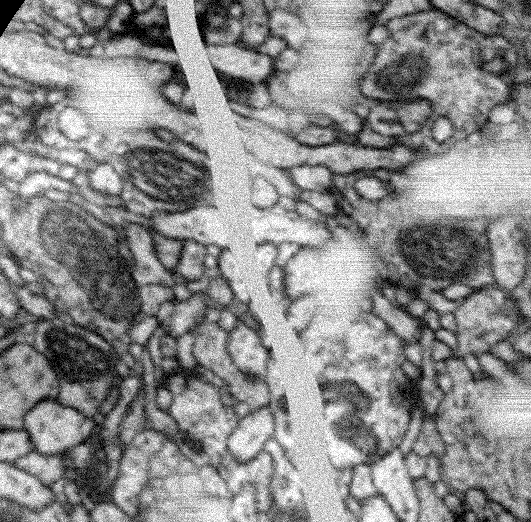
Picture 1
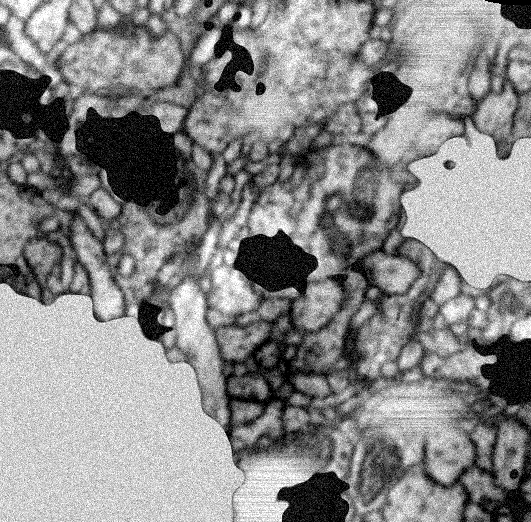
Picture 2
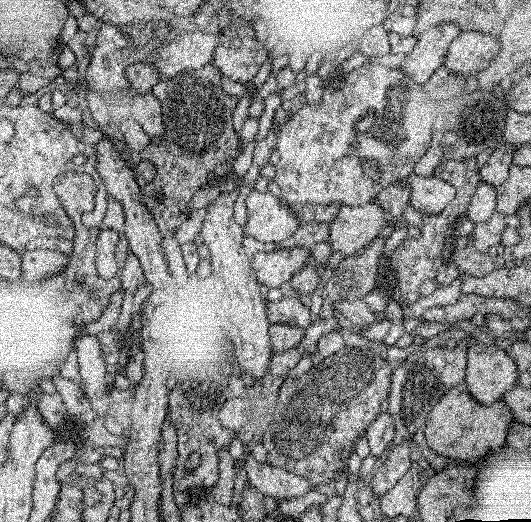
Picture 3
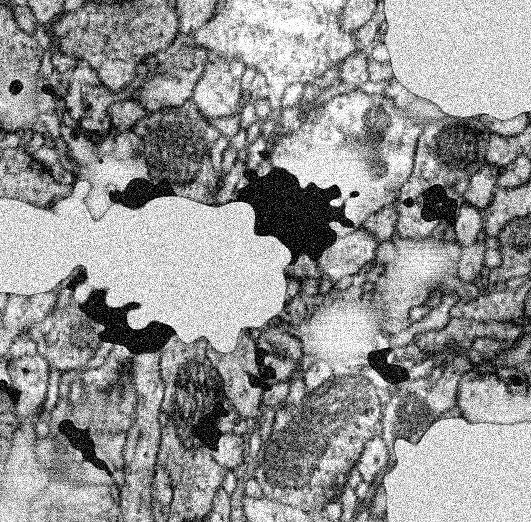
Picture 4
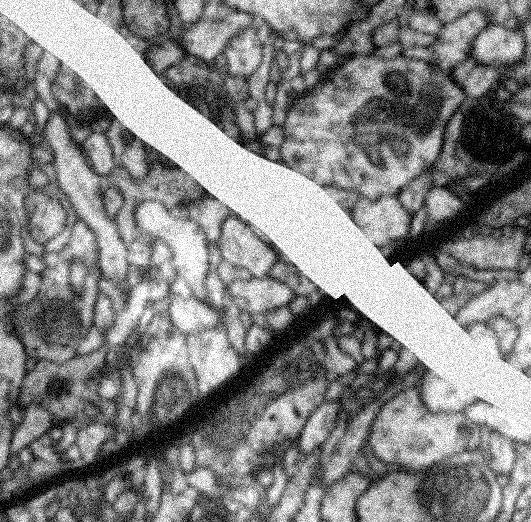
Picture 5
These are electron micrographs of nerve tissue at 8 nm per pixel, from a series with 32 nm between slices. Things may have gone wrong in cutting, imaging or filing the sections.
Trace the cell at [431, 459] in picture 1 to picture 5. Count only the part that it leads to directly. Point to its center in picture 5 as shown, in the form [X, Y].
[425, 20]

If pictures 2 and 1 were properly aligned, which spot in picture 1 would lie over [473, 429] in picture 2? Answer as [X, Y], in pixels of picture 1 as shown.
[62, 463]

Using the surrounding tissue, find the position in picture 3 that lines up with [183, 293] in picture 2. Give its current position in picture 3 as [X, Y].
[216, 222]

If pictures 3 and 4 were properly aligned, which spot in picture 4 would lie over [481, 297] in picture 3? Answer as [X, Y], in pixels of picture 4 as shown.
[468, 322]

